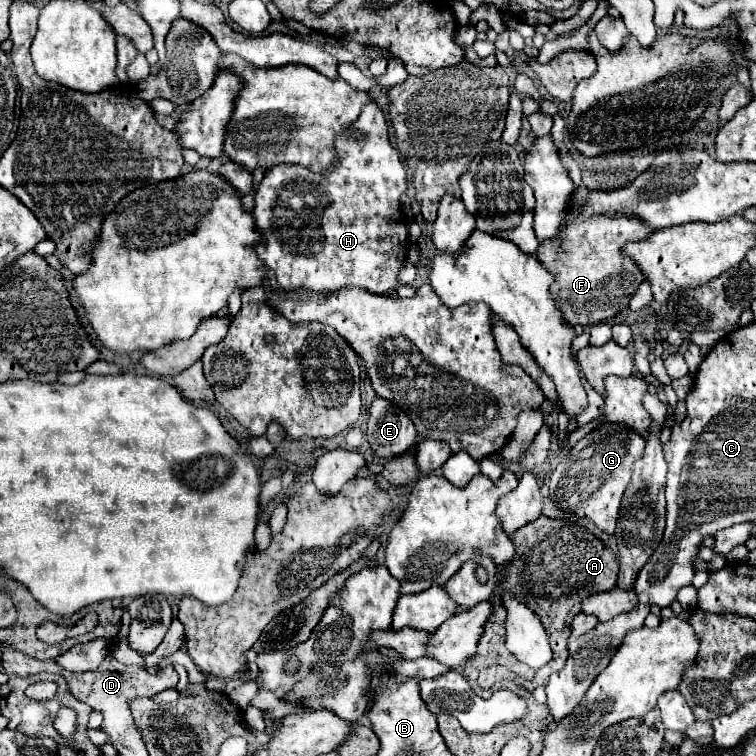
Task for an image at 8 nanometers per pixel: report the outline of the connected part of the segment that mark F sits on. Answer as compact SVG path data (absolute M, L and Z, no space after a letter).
M572 213L572 221L562 229L562 241L564 243L542 243L536 251L542 265L554 275L554 283L550 287L550 293L554 297L556 307L562 311L566 323L570 325L596 325L602 321L614 319L624 307L628 307L634 291L640 287L640 283L646 279L640 267L624 253L626 241L638 241L646 239L654 233L654 229L644 223L642 219L634 215L580 215Z

